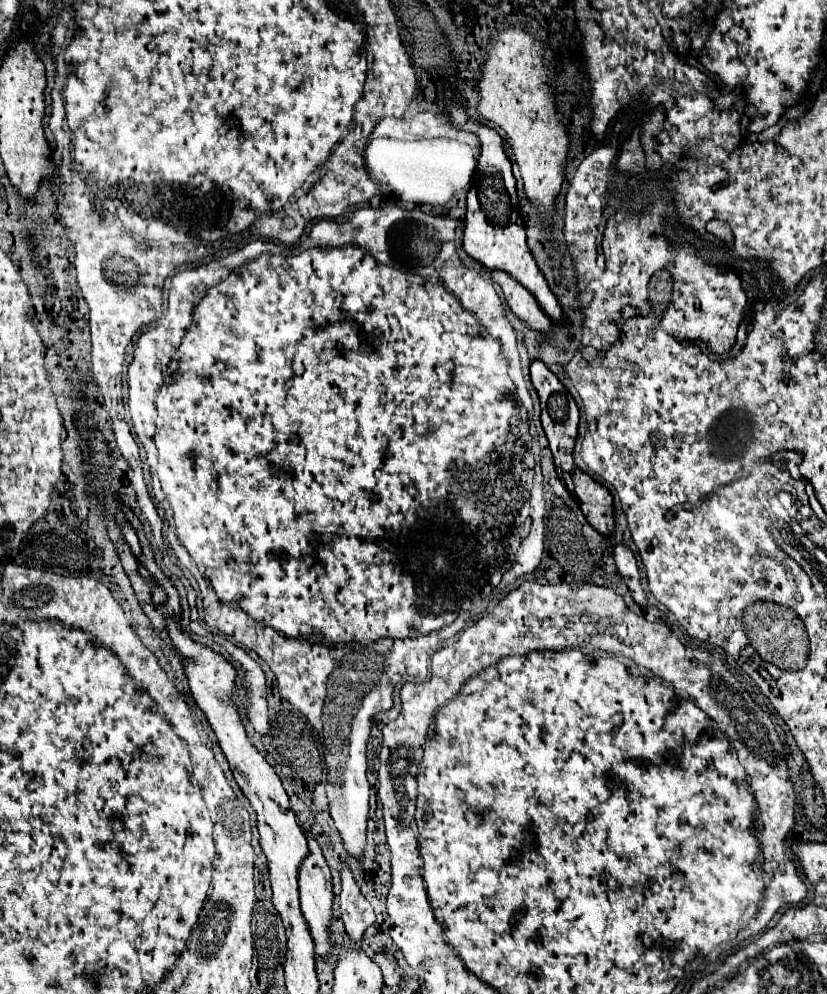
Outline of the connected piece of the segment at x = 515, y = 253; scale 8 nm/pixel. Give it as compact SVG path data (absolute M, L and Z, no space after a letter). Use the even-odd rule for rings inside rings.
M457 106L451 108L451 118L455 128L473 132L481 140L481 156L475 170L475 180L467 194L467 218L465 218L465 234L463 234L465 252L481 266L489 270L503 270L509 276L513 276L521 286L525 286L537 298L541 310L557 326L565 326L567 324L565 314L527 248L525 222L523 222L519 202L517 202L517 192L515 192L515 176L511 172L511 162L503 150L499 134L473 120L467 120L467 114L463 108L457 108Z

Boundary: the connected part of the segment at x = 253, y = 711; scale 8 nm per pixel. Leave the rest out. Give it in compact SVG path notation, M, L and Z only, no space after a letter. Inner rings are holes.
M235 652L235 662L239 662L245 670L245 686L247 686L247 696L249 696L249 720L251 726L267 736L271 732L269 724L269 706L267 706L267 686L265 686L265 674L261 666L247 654L247 652Z

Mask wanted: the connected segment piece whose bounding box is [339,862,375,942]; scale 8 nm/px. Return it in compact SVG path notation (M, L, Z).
M341 862L341 918L345 922L345 930L347 934L357 942L361 940L363 932L375 922L375 912L371 908L371 904L367 902L367 898L361 894L351 868L347 862Z

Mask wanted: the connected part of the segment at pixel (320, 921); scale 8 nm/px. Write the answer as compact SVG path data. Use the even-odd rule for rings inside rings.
M305 832L307 836L307 844L309 844L309 854L303 860L301 868L299 868L299 894L301 894L301 912L309 924L311 936L315 940L315 950L319 956L327 956L331 950L331 940L329 940L329 920L333 916L331 906L333 906L333 890L331 890L331 874L329 874L329 866L321 854L321 848L317 844L317 840L313 838L311 832Z

